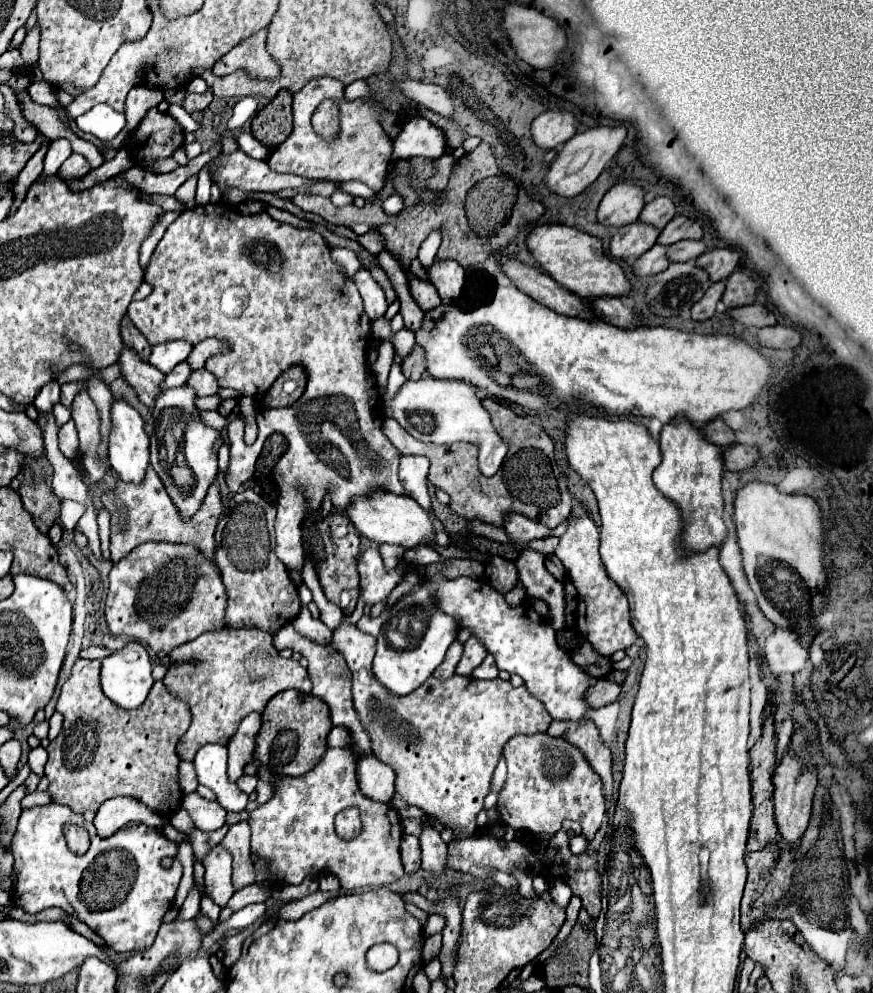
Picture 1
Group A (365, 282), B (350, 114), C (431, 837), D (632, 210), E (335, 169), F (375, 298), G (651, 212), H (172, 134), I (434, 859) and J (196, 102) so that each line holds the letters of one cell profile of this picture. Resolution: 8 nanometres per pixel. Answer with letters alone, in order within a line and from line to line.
A F
B E
C I
D
G
H
J

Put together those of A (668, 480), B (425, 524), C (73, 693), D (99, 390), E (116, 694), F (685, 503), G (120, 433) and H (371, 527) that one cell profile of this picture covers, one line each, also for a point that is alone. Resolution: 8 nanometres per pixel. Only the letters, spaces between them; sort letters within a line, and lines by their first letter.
A F
B H
C
D
E
G

